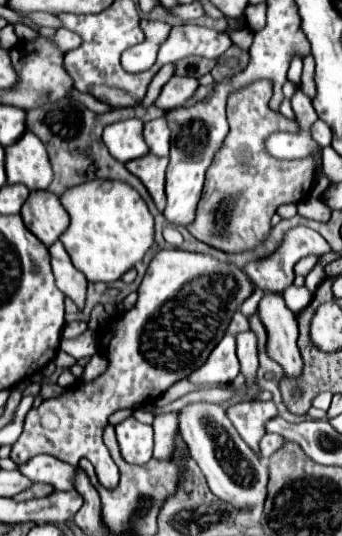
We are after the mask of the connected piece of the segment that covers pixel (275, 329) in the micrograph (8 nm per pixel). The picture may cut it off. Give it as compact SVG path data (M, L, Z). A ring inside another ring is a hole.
M265 292L257 314L267 330L267 356L281 364L287 376L299 376L303 360L297 348L297 318L285 306L283 294Z

